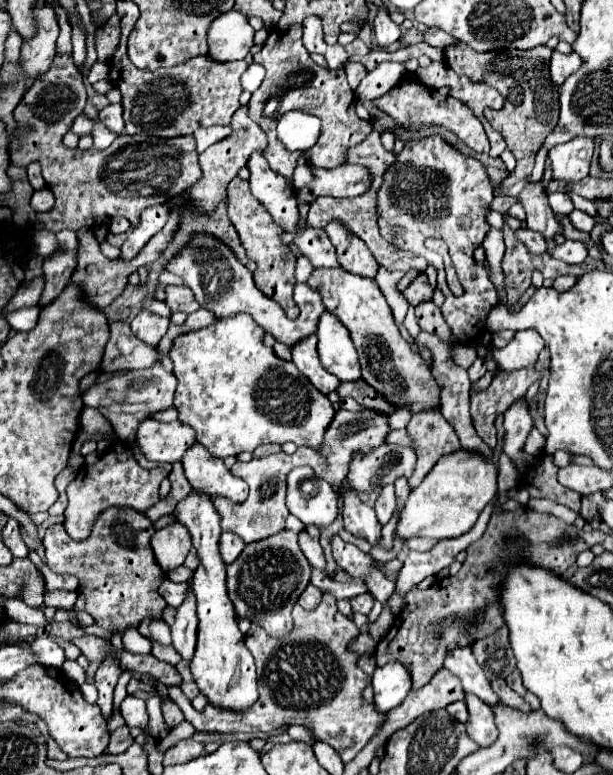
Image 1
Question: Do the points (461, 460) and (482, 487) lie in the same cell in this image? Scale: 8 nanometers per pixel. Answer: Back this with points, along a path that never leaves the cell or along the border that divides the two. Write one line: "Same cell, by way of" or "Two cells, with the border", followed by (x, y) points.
Same cell, by way of (471, 475)

